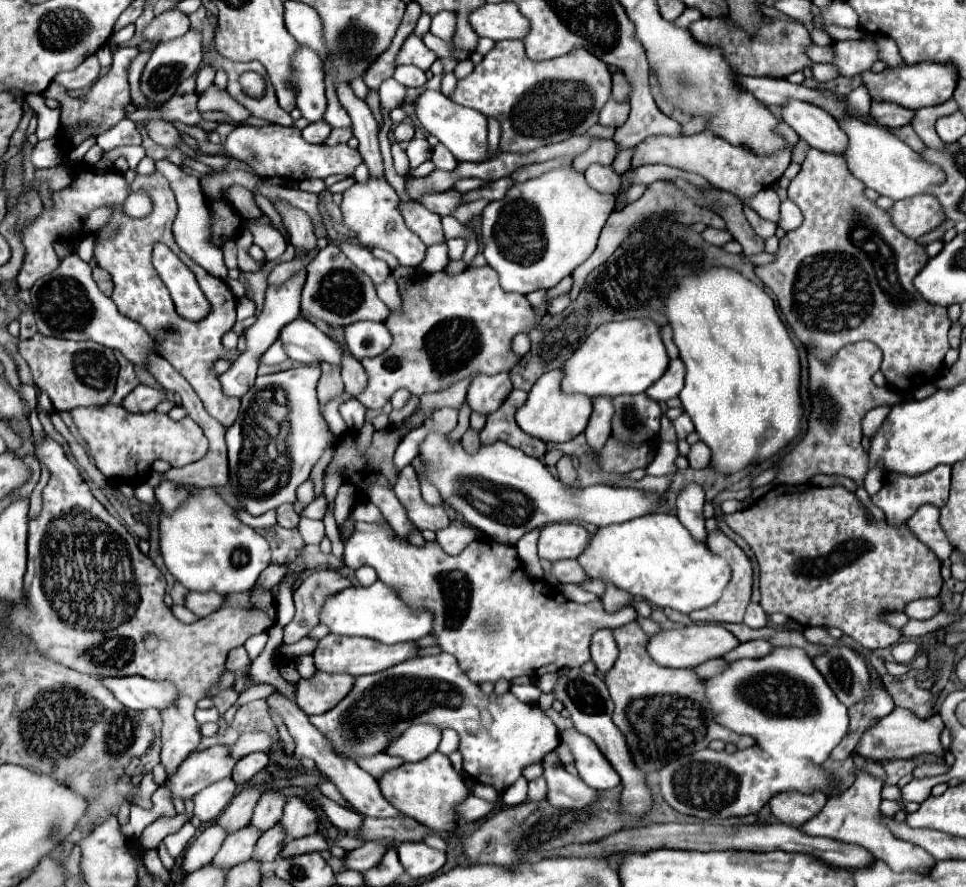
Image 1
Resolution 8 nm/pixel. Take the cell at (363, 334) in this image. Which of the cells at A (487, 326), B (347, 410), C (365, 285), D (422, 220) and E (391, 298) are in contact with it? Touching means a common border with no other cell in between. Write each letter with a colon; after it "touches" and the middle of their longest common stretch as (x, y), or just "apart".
A: touches (387, 348)
B: apart
C: touches (363, 320)
D: apart
E: apart

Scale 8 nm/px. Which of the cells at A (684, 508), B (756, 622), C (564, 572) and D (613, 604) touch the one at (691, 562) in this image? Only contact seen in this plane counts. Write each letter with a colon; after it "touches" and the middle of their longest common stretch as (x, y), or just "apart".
A: touches (688, 529)
B: apart
C: touches (583, 568)
D: touches (619, 588)

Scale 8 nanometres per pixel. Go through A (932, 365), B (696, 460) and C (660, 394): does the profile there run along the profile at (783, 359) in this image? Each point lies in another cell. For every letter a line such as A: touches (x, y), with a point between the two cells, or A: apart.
A: touches (774, 299)
B: touches (710, 451)
C: touches (684, 375)

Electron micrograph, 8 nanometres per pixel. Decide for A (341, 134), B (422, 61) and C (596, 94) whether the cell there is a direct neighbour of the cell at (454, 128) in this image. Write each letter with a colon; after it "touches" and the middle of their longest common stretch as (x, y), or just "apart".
A: apart
B: apart
C: touches (468, 107)

